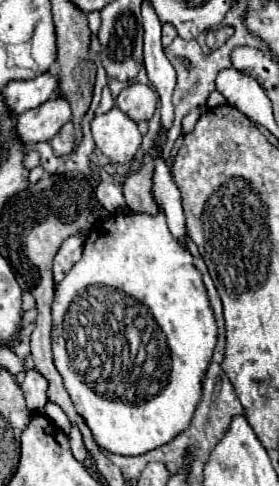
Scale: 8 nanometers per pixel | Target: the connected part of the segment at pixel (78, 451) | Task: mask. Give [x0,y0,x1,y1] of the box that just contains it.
[68,426,88,462]

